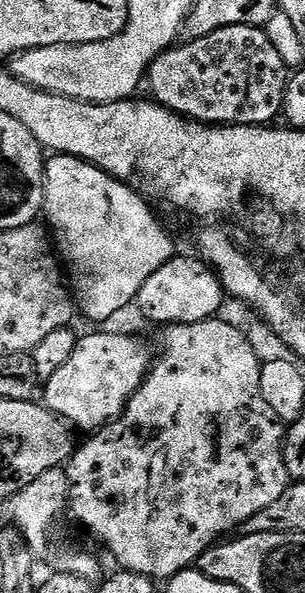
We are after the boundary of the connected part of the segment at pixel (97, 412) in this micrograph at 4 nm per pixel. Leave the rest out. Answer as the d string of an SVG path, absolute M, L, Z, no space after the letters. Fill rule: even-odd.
M99 329L96 335L87 335L76 342L73 349L73 357L53 373L53 377L45 380L47 387L47 399L45 406L47 410L58 415L60 419L66 421L72 428L80 432L94 433L107 426L108 423L116 420L127 408L127 403L137 393L139 386L146 379L148 371L153 366L153 351L150 351L139 339L134 339L131 335L114 335L111 331Z

